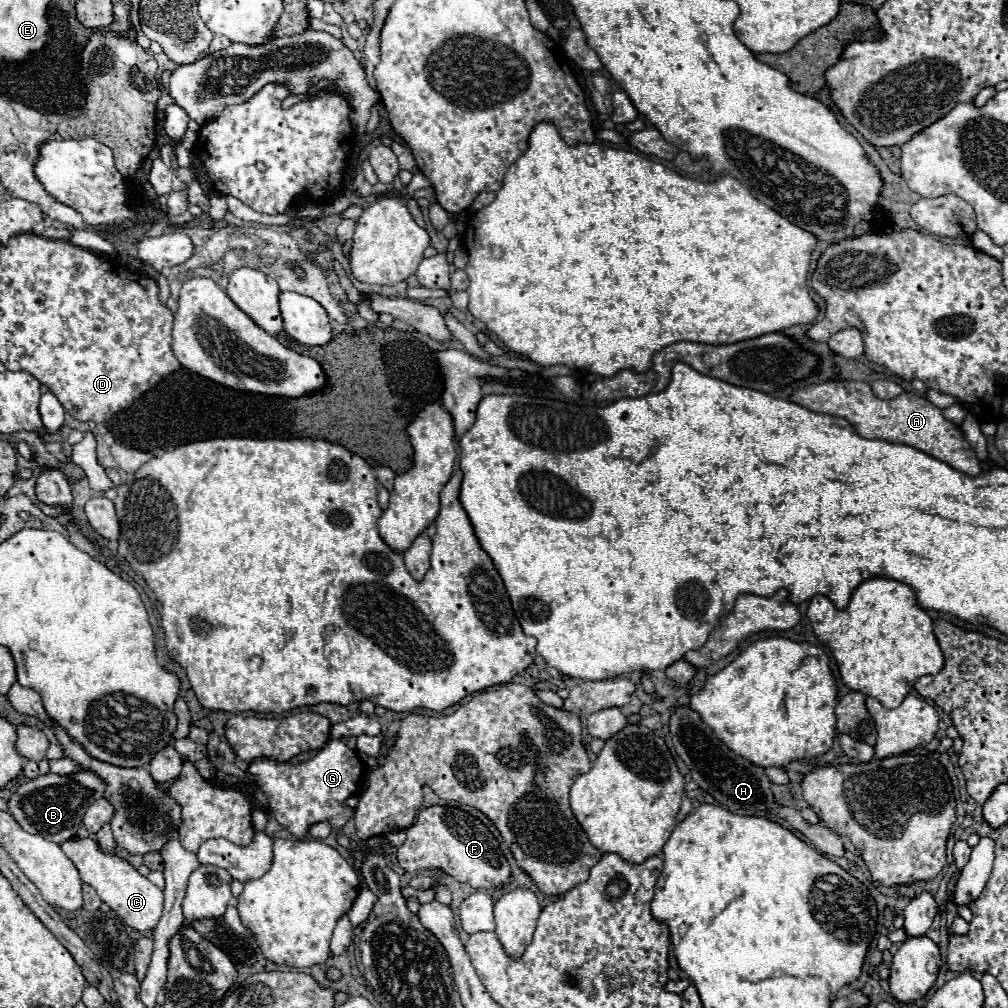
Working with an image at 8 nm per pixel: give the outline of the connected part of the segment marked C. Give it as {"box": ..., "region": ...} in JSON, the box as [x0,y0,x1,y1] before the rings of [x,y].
{"box":[62,838,164,932],"region":[[[70,838],[62,844],[62,848],[64,854],[74,862],[80,880],[90,884],[98,892],[102,902],[106,902],[130,928],[136,928],[138,932],[148,932],[156,928],[164,904],[164,892],[158,886],[154,886],[146,876],[142,876],[136,868],[132,868],[116,854],[104,854],[98,842],[90,838]]]}

